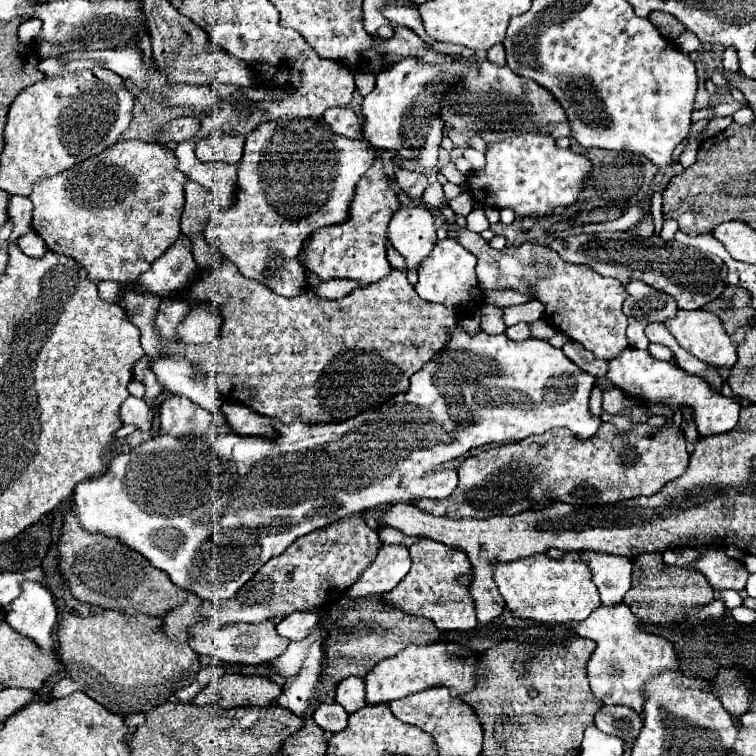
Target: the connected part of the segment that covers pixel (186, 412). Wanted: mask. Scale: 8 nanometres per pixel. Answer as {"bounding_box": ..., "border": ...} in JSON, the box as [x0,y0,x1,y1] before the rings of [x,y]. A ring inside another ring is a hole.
{"bounding_box":[159,395,221,437],"border":[[[171,395],[159,407],[159,421],[163,433],[175,437],[183,437],[183,435],[201,437],[205,429],[209,429],[213,423],[219,423],[221,419],[217,419],[215,415],[211,415],[209,411],[205,411],[187,397]]]}

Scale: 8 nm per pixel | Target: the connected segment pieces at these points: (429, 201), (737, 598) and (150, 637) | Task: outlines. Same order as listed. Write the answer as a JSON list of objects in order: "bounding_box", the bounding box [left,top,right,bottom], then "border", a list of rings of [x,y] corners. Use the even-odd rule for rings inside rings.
[{"bounding_box":[422,182,447,207],"border":[[[435,182],[426,188],[422,195],[422,202],[426,205],[431,205],[431,207],[437,207],[439,203],[447,203],[447,199],[443,195],[442,185]]]},{"bounding_box":[719,591,743,609],"border":[[[721,591],[721,593],[719,593],[719,597],[723,599],[723,603],[725,603],[725,607],[727,607],[727,609],[739,607],[739,605],[743,603],[743,599],[741,599],[741,595],[739,595],[737,591]]]},{"bounding_box":[51,599,201,717],"border":[[[199,599],[185,601],[165,617],[147,617],[141,613],[129,617],[119,611],[81,617],[65,609],[57,633],[65,677],[53,685],[51,695],[67,697],[73,691],[83,691],[121,717],[155,709],[175,691],[187,687],[201,669],[187,635],[187,629],[195,621],[201,621],[199,603]]]}]

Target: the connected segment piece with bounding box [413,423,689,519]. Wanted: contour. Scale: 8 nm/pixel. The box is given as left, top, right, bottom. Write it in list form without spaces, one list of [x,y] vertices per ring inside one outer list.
[[[603,423],[587,441],[577,441],[569,429],[559,427],[465,459],[459,467],[459,485],[451,497],[441,501],[415,499],[413,505],[437,517],[487,519],[493,515],[517,515],[541,497],[571,505],[617,503],[661,491],[687,465],[685,437],[671,423],[663,427],[639,423],[631,433],[617,433],[611,423]]]

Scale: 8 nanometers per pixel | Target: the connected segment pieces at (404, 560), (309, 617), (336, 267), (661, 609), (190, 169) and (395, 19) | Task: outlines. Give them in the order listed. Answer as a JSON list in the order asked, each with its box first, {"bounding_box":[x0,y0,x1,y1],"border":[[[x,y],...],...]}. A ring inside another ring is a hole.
[{"bounding_box":[347,545,411,597],"border":[[[381,545],[371,565],[363,571],[355,587],[351,587],[347,597],[369,597],[381,595],[397,587],[397,583],[409,573],[411,557],[405,545]]]},{"bounding_box":[277,611,319,641],"border":[[[295,611],[287,615],[279,625],[277,631],[287,637],[289,641],[301,641],[311,635],[311,631],[319,625],[319,617],[311,611]]]},{"bounding_box":[307,159,399,285],"border":[[[377,159],[355,187],[355,201],[351,203],[349,219],[333,227],[317,229],[311,235],[307,243],[307,269],[321,281],[353,279],[361,285],[371,285],[387,277],[391,273],[387,261],[387,225],[399,205],[395,187],[383,173],[381,159]]]},{"bounding_box":[623,553,715,623],"border":[[[643,553],[633,559],[633,583],[625,593],[623,603],[643,623],[677,623],[695,611],[695,607],[703,607],[713,599],[715,591],[701,573],[693,569],[671,567],[659,553]]]},{"bounding_box":[177,153,237,209],"border":[[[191,153],[189,157],[183,157],[183,161],[181,161],[181,165],[177,165],[177,169],[181,173],[185,173],[187,179],[197,181],[199,185],[203,185],[211,193],[215,193],[217,209],[229,209],[235,205],[237,163],[225,163],[225,161],[203,163]]]},{"bounding_box":[381,3,434,44],"border":[[[395,3],[394,5],[383,7],[381,12],[383,17],[387,17],[391,23],[395,23],[395,25],[405,25],[405,27],[413,29],[426,43],[432,44],[434,42],[433,39],[427,37],[425,29],[423,29],[423,21],[421,21],[421,17],[419,17],[417,7],[409,7],[409,5]]]}]

